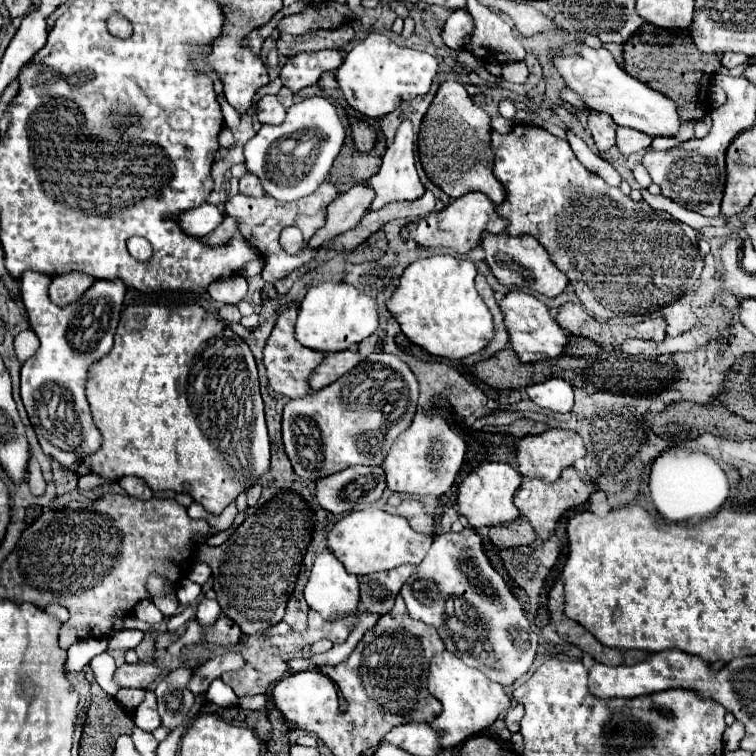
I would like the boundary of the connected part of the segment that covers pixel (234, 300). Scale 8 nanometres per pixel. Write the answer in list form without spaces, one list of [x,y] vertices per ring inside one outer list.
[[[239,275],[235,277],[235,281],[219,281],[219,285],[211,285],[211,289],[207,291],[217,303],[237,305],[247,295],[247,281]]]

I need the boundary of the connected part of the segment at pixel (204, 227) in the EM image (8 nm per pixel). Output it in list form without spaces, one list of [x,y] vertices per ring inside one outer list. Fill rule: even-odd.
[[[203,203],[201,207],[181,213],[181,229],[185,229],[187,235],[193,237],[205,237],[223,221],[223,217],[225,213],[217,205]]]

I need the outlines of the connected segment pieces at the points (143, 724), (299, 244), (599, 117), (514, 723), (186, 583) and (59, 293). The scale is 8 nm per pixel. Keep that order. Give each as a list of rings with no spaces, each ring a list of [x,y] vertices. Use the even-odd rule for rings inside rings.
[[[145,689],[145,699],[143,703],[135,709],[133,713],[133,721],[137,727],[141,727],[143,731],[155,731],[161,725],[161,717],[157,713],[157,701],[155,701],[155,693],[151,689]]]
[[[287,227],[281,231],[281,237],[279,237],[279,243],[283,247],[283,251],[291,253],[291,255],[297,255],[307,243],[303,241],[303,233],[297,229],[297,227]]]
[[[599,111],[589,113],[589,131],[595,139],[599,153],[603,153],[615,145],[615,129],[617,129],[617,125],[611,119],[611,115],[599,113]]]
[[[515,705],[513,709],[509,709],[509,713],[507,713],[507,717],[505,717],[505,725],[507,725],[507,729],[509,729],[511,733],[519,731],[519,721],[521,721],[521,717],[523,717],[523,705]]]
[[[189,579],[179,581],[179,585],[177,585],[177,599],[179,599],[179,603],[183,607],[187,607],[189,603],[193,603],[199,595],[201,595],[201,587],[197,583],[193,583]]]
[[[65,273],[65,275],[53,277],[49,285],[49,297],[55,305],[67,307],[75,303],[93,283],[95,279],[87,277],[85,273]]]

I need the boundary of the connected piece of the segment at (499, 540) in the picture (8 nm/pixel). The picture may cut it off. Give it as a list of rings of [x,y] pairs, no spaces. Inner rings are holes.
[[[521,519],[521,521],[489,527],[489,539],[499,549],[507,549],[507,547],[519,547],[519,545],[531,545],[537,539],[537,535],[531,523]]]

